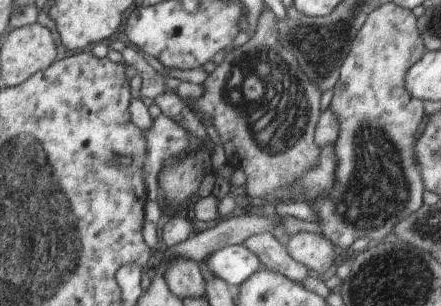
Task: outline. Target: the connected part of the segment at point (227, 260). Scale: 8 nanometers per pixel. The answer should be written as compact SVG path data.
M243 243L231 245L212 252L206 261L208 269L232 287L240 287L252 273L260 269L259 257Z

